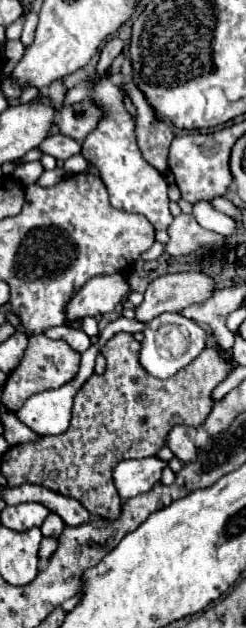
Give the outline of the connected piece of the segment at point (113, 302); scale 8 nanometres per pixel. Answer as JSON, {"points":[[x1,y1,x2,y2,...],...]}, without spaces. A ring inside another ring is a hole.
{"points":[[123,273,101,275,87,281,67,303,67,323,83,321,85,317,97,317,109,313,127,295,129,285]]}

